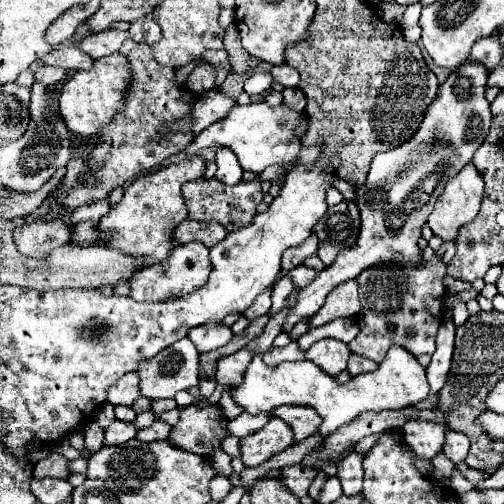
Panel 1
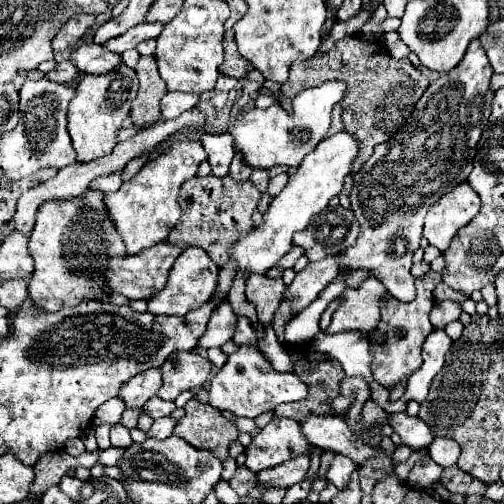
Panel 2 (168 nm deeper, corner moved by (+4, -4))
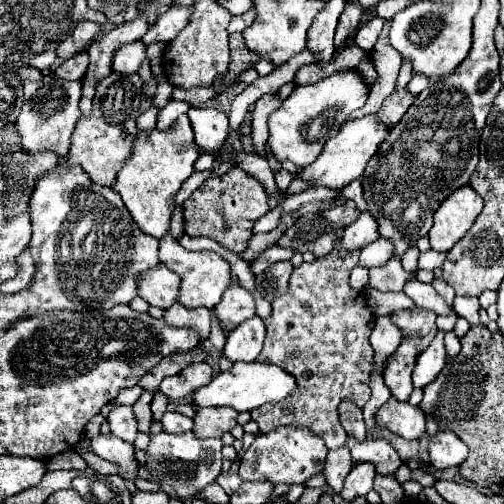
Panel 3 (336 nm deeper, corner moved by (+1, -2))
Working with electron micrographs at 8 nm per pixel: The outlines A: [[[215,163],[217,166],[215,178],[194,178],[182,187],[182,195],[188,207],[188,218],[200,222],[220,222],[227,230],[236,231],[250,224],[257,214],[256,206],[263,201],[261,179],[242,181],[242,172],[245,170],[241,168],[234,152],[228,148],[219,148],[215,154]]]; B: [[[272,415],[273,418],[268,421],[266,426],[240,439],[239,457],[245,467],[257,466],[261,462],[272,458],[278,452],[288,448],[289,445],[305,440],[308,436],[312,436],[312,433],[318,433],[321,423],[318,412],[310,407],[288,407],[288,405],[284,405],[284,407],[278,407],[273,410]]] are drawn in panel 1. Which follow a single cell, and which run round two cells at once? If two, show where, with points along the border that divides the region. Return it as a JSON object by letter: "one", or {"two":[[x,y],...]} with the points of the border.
{"A":{"two":[[215,178],[226,184],[234,184],[241,181]]},"B":{"two":[[273,416],[278,416],[287,425],[295,441]]}}

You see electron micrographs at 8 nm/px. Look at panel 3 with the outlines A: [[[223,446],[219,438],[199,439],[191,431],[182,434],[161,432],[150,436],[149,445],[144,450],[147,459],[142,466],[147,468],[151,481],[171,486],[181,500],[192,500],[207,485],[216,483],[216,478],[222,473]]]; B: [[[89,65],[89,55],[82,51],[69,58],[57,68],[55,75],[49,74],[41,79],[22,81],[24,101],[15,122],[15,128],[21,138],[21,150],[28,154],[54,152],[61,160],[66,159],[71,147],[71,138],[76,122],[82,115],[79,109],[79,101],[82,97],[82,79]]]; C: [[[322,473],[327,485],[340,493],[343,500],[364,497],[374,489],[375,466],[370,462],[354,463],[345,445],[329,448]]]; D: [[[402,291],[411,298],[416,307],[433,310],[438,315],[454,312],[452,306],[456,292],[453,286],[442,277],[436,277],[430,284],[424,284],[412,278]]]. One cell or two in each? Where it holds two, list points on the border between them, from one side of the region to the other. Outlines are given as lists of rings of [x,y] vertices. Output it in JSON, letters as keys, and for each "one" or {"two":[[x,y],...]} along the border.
{"A":"one","B":{"two":[[53,75],[59,78],[81,81]]},"C":{"two":[[354,463],[343,480],[340,492]]},"D":{"two":[[431,283],[434,291],[451,307]]}}

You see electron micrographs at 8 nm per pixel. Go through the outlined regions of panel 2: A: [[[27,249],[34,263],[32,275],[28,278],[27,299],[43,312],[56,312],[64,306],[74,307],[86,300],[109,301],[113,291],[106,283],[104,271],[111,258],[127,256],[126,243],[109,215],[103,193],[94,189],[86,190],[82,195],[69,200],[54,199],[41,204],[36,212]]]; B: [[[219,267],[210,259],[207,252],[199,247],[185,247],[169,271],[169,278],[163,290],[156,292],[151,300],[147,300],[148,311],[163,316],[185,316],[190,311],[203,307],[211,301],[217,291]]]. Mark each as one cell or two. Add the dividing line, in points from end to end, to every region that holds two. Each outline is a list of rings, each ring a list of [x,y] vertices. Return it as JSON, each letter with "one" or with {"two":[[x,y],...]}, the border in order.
{"A":"one","B":"one"}

